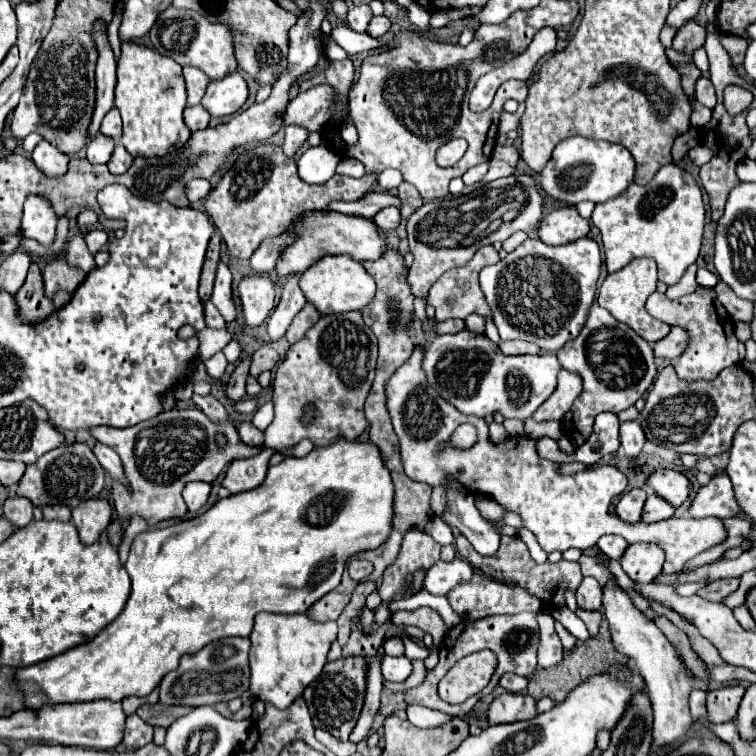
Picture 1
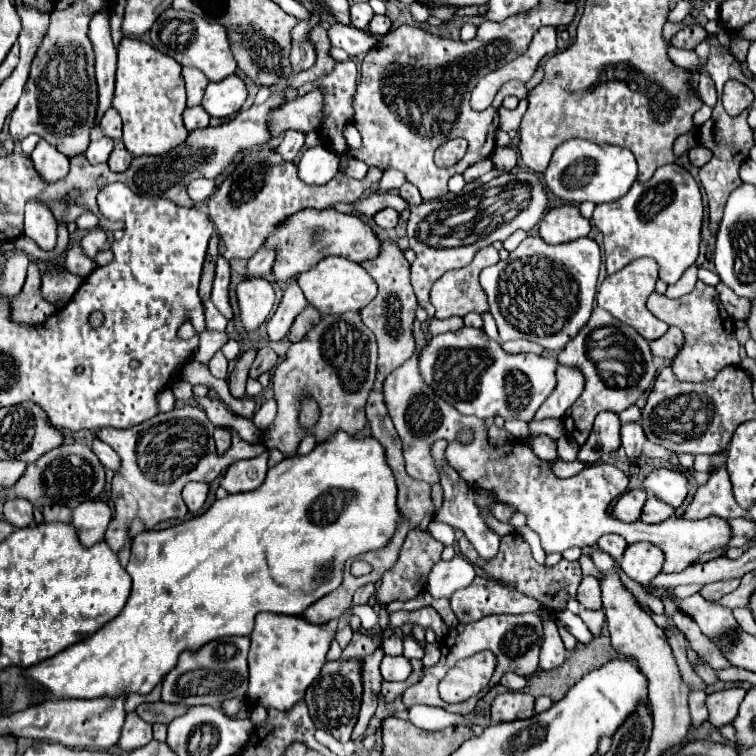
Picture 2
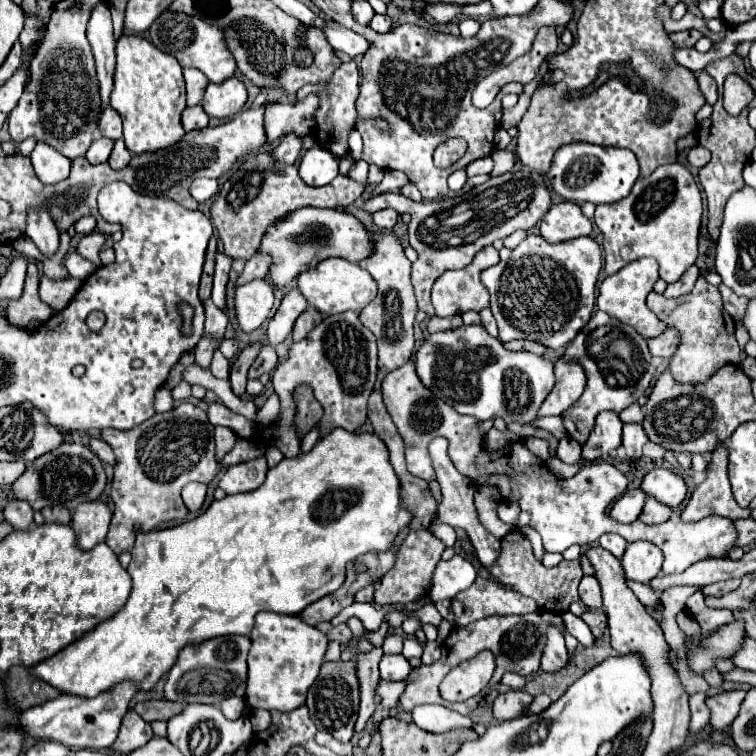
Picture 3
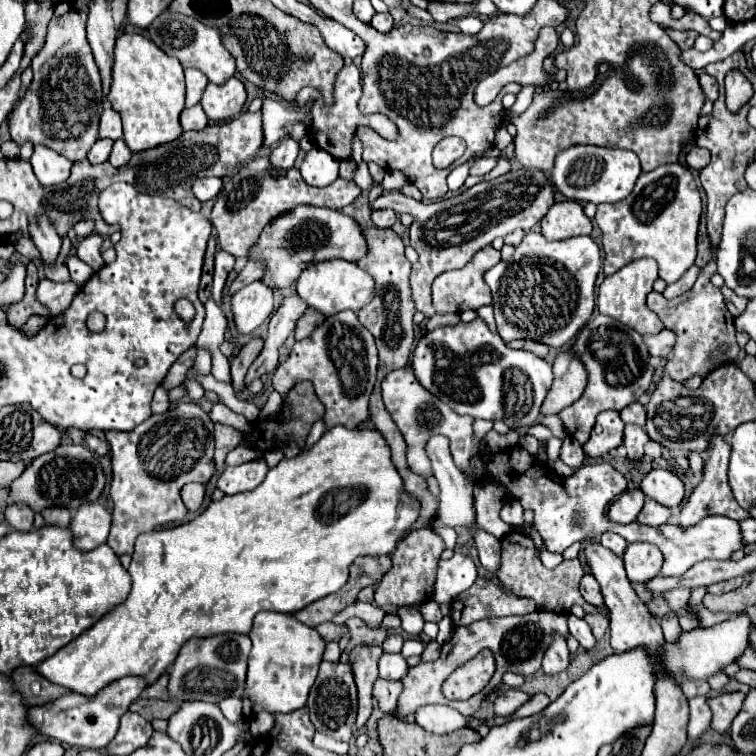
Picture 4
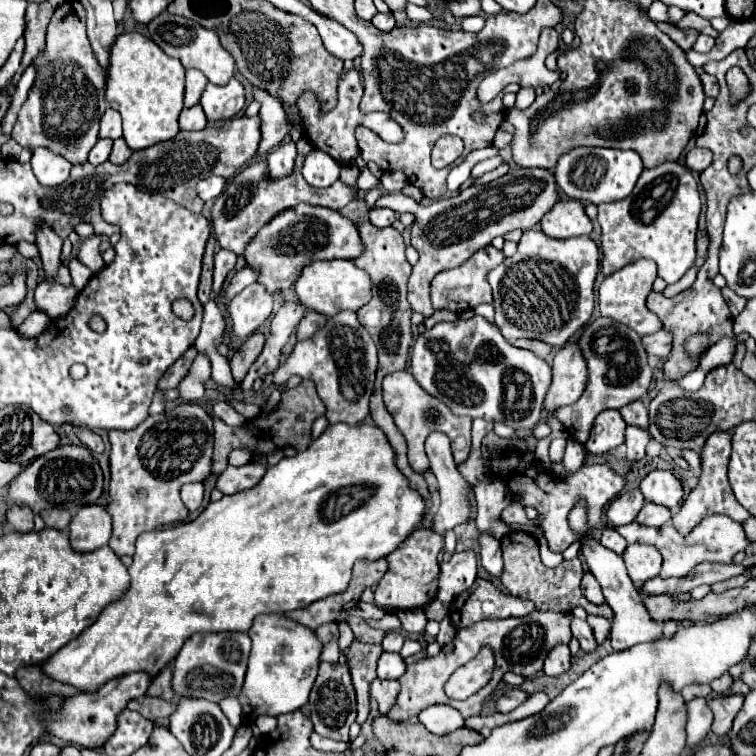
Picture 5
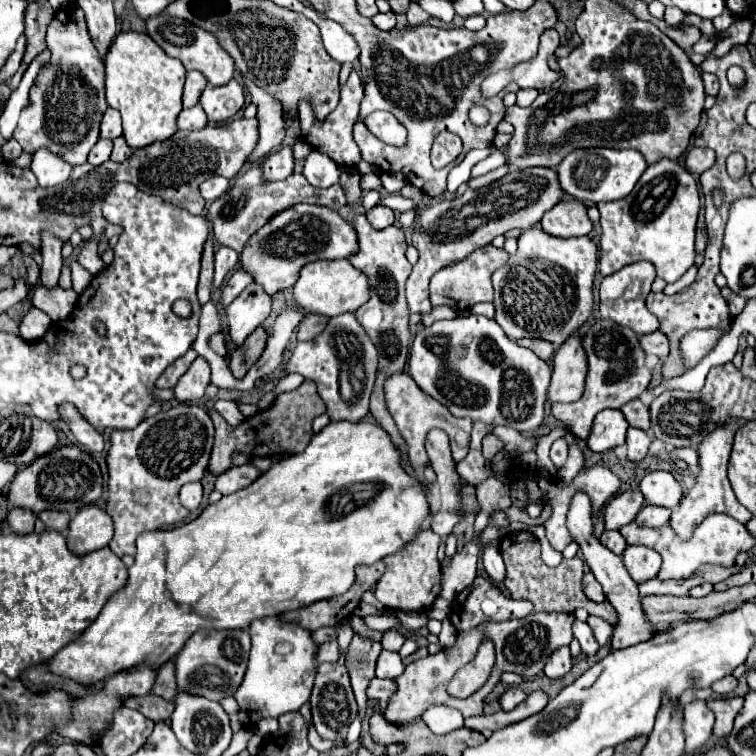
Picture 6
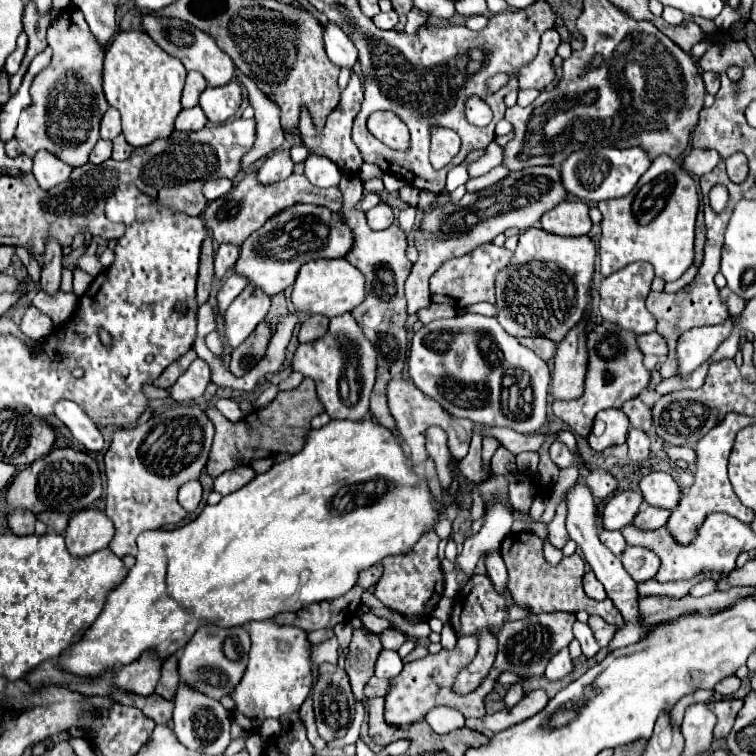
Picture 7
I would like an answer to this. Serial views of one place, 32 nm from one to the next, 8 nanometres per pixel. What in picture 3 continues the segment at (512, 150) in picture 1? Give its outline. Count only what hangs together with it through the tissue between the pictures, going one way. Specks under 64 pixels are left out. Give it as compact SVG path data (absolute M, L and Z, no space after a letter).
M498 150L492 158L494 158L494 170L492 170L492 174L490 174L490 176L504 174L504 172L512 170L512 166L514 166L514 154L512 154L512 152Z

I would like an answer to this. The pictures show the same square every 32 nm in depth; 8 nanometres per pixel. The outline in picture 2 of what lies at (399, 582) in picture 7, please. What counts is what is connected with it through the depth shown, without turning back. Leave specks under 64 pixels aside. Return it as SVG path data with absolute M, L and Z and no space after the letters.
M410 530L402 548L400 548L396 564L382 576L382 584L376 590L378 604L384 606L384 604L390 604L394 600L404 600L406 602L406 600L416 598L420 592L424 592L424 582L428 578L428 572L440 560L442 550L444 550L444 544L438 542L436 538L432 538L426 530Z

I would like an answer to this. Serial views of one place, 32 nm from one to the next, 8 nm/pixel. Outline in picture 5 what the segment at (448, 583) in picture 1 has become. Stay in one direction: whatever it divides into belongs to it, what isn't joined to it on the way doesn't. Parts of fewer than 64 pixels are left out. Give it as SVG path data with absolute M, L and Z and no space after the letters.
M472 548L464 554L454 554L448 562L442 562L436 598L450 604L460 592L468 590L476 580L476 562L478 558Z

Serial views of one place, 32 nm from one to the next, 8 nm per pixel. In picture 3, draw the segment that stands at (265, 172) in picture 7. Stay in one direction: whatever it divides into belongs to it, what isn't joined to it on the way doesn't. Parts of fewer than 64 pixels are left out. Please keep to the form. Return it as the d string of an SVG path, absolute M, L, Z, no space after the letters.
M288 134L288 136L282 138L280 146L272 150L272 156L274 156L276 164L286 164L288 166L288 164L294 164L300 150L302 150L302 140L296 138L294 134Z

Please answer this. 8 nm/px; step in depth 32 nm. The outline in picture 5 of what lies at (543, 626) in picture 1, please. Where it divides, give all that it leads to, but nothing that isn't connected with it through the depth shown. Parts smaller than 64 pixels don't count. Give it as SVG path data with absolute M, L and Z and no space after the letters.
M560 644L560 646L556 646L548 654L548 658L544 662L544 674L548 674L548 676L560 676L560 674L568 672L570 664L572 662L570 662L570 650L568 650L568 646Z

